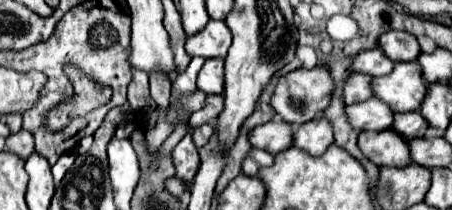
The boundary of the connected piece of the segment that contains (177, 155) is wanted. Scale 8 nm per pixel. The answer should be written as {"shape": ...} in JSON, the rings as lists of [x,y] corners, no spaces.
{"shape":[[[185,134],[185,138],[173,148],[171,158],[175,164],[175,178],[179,178],[183,184],[191,186],[195,170],[199,166],[199,154],[191,140],[191,134]]]}

